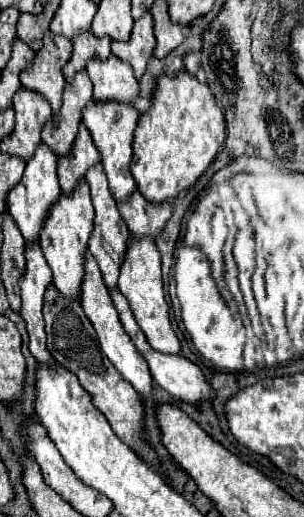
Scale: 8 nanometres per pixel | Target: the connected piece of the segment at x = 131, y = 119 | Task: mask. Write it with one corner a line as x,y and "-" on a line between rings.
92,99
90,105
82,109
82,123
90,129
94,143
100,149
102,163
108,175
110,191
116,197
116,201
122,201
122,197
130,197
130,189
136,189
134,177
130,173
130,161
132,161
132,137
138,123
140,113
132,105
116,103
116,101
96,101

